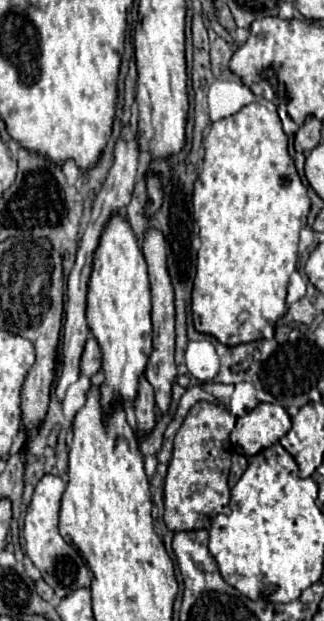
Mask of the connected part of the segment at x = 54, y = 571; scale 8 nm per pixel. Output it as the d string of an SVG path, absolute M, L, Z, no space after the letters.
M53 474L43 476L39 484L35 486L35 492L25 516L25 554L41 570L43 580L53 588L57 598L71 596L73 592L77 592L77 588L89 588L89 582L91 582L89 570L81 554L61 538L57 528L63 492L65 492L65 482L59 476L53 476Z

